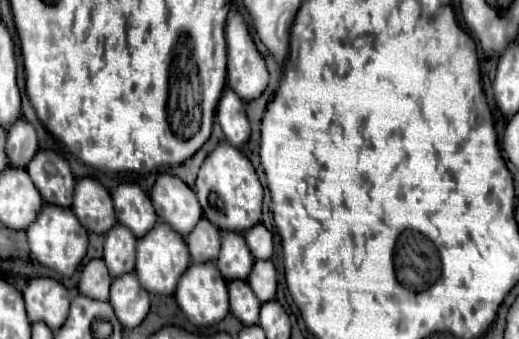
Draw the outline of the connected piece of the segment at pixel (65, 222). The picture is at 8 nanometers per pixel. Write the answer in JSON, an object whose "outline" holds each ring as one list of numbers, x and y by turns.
{"outline":[[44,204,44,210,40,210,36,222,32,222,32,226,28,228,28,244,32,256,40,264,56,270,60,276,72,276,86,254,88,232,84,230,84,226,80,226,80,222,76,222,76,216,70,208,64,210,62,206]]}

